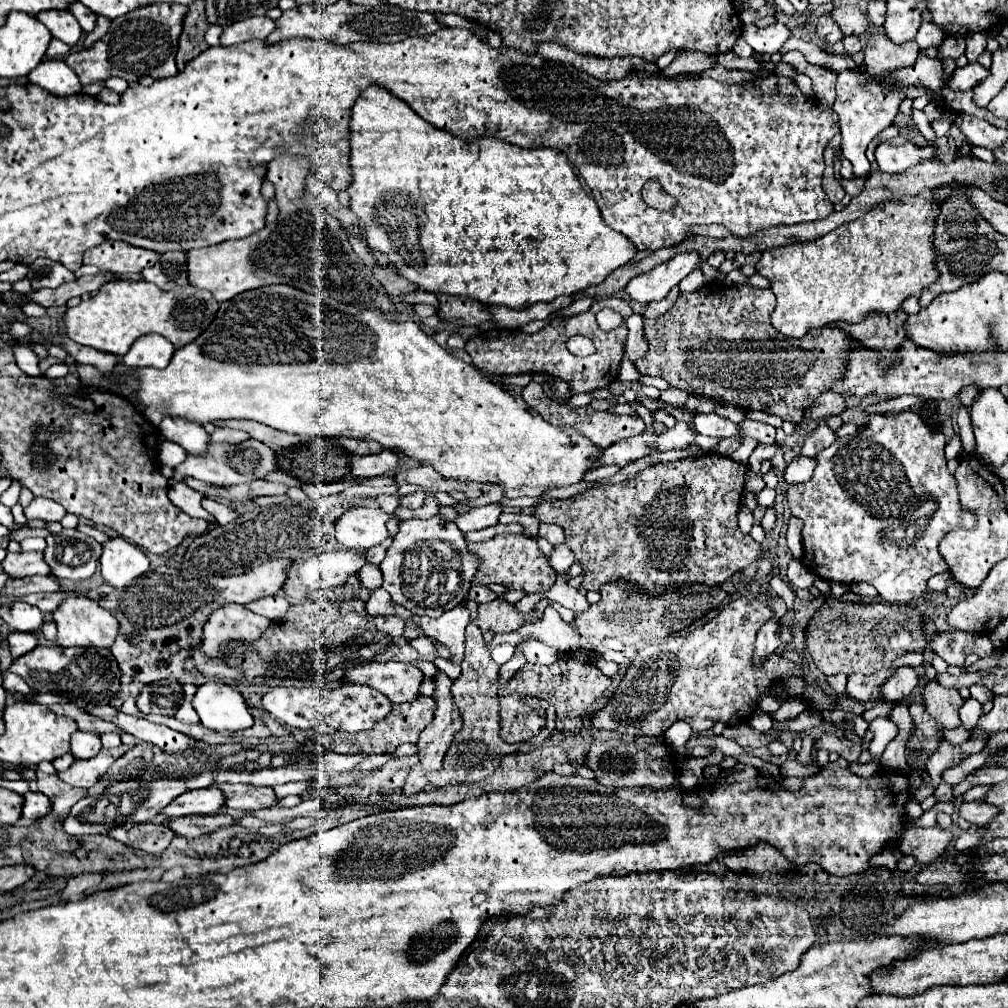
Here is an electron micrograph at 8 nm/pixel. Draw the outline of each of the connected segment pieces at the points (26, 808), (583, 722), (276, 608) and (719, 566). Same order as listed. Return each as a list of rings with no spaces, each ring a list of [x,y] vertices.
[[[25,792],[25,804],[23,804],[23,818],[27,820],[39,820],[51,812],[51,800],[41,792]]]
[[[565,656],[561,662],[555,662],[553,666],[540,666],[530,663],[525,664],[501,690],[499,690],[499,700],[501,700],[501,726],[505,732],[505,708],[507,708],[507,698],[513,698],[515,704],[521,704],[525,698],[541,698],[547,700],[551,706],[557,710],[557,730],[569,730],[569,732],[579,732],[585,726],[589,726],[589,718],[593,710],[597,712],[601,702],[603,692],[611,686],[611,678],[603,676],[597,666],[589,662],[579,662],[569,656]]]
[[[267,596],[263,600],[253,600],[253,602],[245,604],[245,608],[249,608],[251,612],[255,612],[259,616],[269,618],[269,620],[279,620],[287,612],[289,602],[283,596]]]
[[[709,454],[709,456],[701,456],[697,460],[677,460],[673,464],[659,464],[655,468],[645,468],[643,472],[639,472],[639,476],[635,480],[629,482],[621,482],[621,484],[611,484],[611,486],[599,486],[599,488],[591,488],[585,494],[579,494],[575,498],[569,500],[557,500],[557,502],[541,502],[535,506],[533,516],[539,522],[547,522],[547,524],[557,524],[565,530],[565,538],[567,538],[567,546],[569,550],[575,554],[575,560],[581,564],[583,568],[583,588],[589,592],[599,592],[599,588],[603,584],[609,582],[619,582],[619,580],[627,580],[633,588],[643,588],[649,594],[661,594],[661,592],[669,592],[669,590],[677,590],[681,586],[687,584],[703,584],[703,586],[719,586],[723,584],[727,578],[731,578],[735,572],[745,570],[749,564],[753,564],[759,556],[761,556],[761,546],[747,534],[743,534],[737,526],[737,512],[741,506],[741,498],[743,498],[743,484],[745,484],[745,474],[747,474],[747,466],[735,462],[733,458],[725,458],[719,454]]]

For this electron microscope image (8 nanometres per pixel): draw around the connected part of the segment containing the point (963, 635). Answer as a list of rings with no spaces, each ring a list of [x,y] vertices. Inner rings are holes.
[[[935,632],[931,640],[931,648],[939,654],[947,664],[963,666],[967,654],[976,653],[980,658],[990,656],[994,646],[987,634],[979,632]]]

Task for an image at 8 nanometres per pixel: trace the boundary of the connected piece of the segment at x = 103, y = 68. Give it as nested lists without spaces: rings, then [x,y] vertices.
[[[149,4],[147,8],[135,8],[133,12],[115,18],[109,32],[89,50],[71,52],[65,58],[65,64],[77,72],[81,84],[107,80],[111,76],[125,78],[127,82],[135,82],[141,76],[151,76],[155,80],[175,76],[175,54],[187,10],[189,8],[181,4]]]

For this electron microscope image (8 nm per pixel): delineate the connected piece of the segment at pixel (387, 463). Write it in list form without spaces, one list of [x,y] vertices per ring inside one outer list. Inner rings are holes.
[[[383,450],[379,454],[369,454],[355,458],[351,462],[351,476],[353,478],[373,478],[373,476],[383,476],[391,472],[397,466],[397,454]]]

